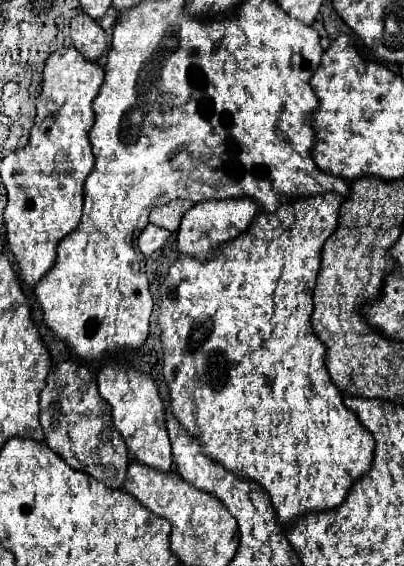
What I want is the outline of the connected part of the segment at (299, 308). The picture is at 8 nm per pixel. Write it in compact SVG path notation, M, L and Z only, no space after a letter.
M326 192L322 196L308 196L308 198L286 198L278 210L274 212L258 212L248 226L246 232L236 236L234 240L216 248L216 256L212 260L198 260L192 256L178 256L176 262L170 266L170 272L160 286L160 316L158 324L162 328L162 350L164 350L164 378L170 388L170 402L174 416L178 422L202 442L202 452L216 462L220 462L226 470L240 474L244 478L256 480L264 486L270 494L272 504L276 508L280 524L288 526L290 520L314 512L314 510L330 510L344 502L350 486L356 478L362 476L372 464L374 458L374 436L360 424L358 416L348 410L342 402L342 392L336 388L332 378L326 370L326 346L314 334L310 326L312 316L312 290L316 284L318 268L320 268L320 252L328 236L336 230L340 204L344 202L342 196Z

